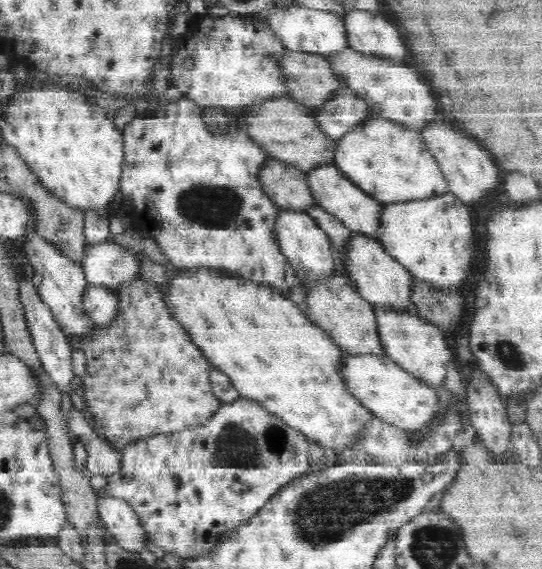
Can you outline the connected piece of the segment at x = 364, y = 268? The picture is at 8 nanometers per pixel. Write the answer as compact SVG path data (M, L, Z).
M364 235L353 236L347 250L348 271L355 288L362 298L371 302L378 309L386 309L397 313L415 313L414 284L416 276L408 268L398 262L383 243Z

